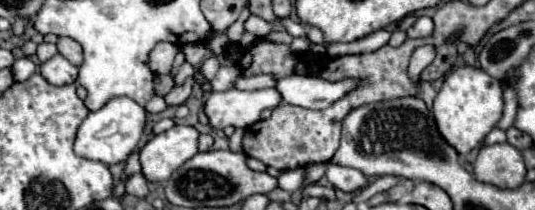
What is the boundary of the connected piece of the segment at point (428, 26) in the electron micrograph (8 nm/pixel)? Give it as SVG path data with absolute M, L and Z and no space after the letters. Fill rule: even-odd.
M420 16L412 28L406 30L408 38L422 38L422 36L430 36L434 32L434 22L428 16Z

